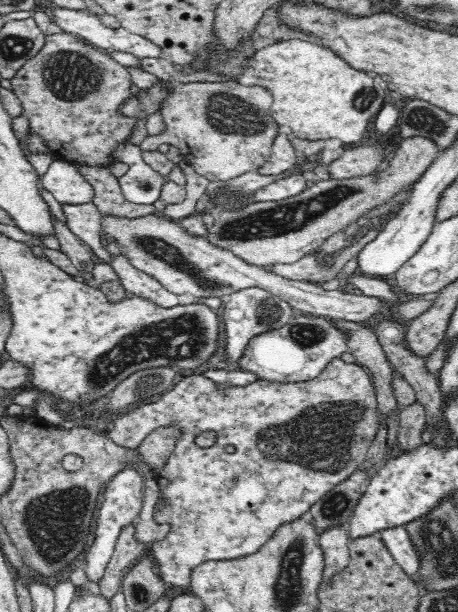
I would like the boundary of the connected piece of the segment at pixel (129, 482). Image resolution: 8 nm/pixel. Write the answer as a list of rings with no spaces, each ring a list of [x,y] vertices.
[[[124,465],[118,473],[110,477],[102,486],[104,502],[100,504],[98,516],[96,516],[96,528],[94,528],[94,541],[84,553],[84,574],[86,580],[99,585],[104,576],[106,566],[116,550],[116,542],[120,538],[122,528],[136,521],[139,516],[144,495],[142,495],[142,475],[130,465]]]

